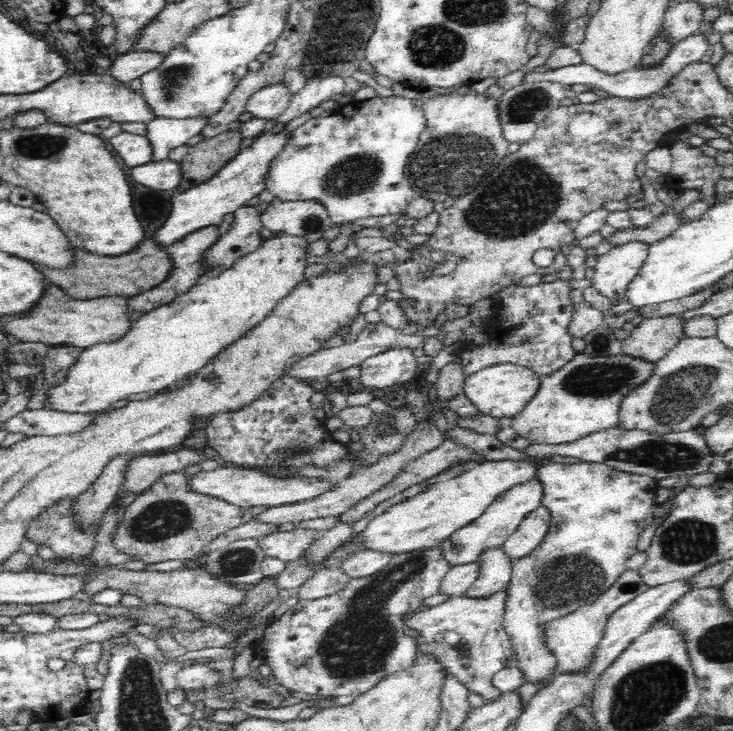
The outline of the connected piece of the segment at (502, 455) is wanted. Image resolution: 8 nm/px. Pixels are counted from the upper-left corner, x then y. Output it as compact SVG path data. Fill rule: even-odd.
M455 427L448 435L468 443L468 445L488 455L490 460L511 460L512 462L527 462L536 477L546 487L546 496L542 505L550 509L552 522L544 540L526 558L513 560L513 572L510 580L510 596L505 606L504 626L509 640L518 658L518 668L526 672L530 682L544 680L548 682L552 678L552 670L556 668L555 661L545 650L539 632L543 622L548 622L556 616L562 616L566 612L576 610L577 604L590 602L598 593L606 590L622 571L627 569L626 560L638 552L636 543L638 534L648 526L655 524L652 516L655 508L656 492L661 487L659 480L650 476L633 474L615 470L604 463L572 462L563 464L551 461L549 457L537 457L526 453L523 449L517 449L501 440L496 435L478 434L472 430Z

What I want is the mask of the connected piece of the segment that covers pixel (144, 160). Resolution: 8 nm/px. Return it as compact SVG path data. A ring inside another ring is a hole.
M122 131L111 139L111 144L131 168L146 166L156 160L154 145L146 136L137 136Z

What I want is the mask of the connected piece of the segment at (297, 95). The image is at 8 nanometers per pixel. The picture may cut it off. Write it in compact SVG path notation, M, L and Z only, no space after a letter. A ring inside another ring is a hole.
M338 75L307 77L305 85L293 93L288 110L277 118L279 126L317 107L333 94L342 93L345 86L344 80L346 77Z

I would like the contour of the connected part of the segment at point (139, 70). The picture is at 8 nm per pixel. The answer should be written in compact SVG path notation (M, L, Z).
M136 49L126 56L118 56L112 64L112 75L130 82L132 79L140 79L144 74L160 68L160 64L166 60L168 53Z

